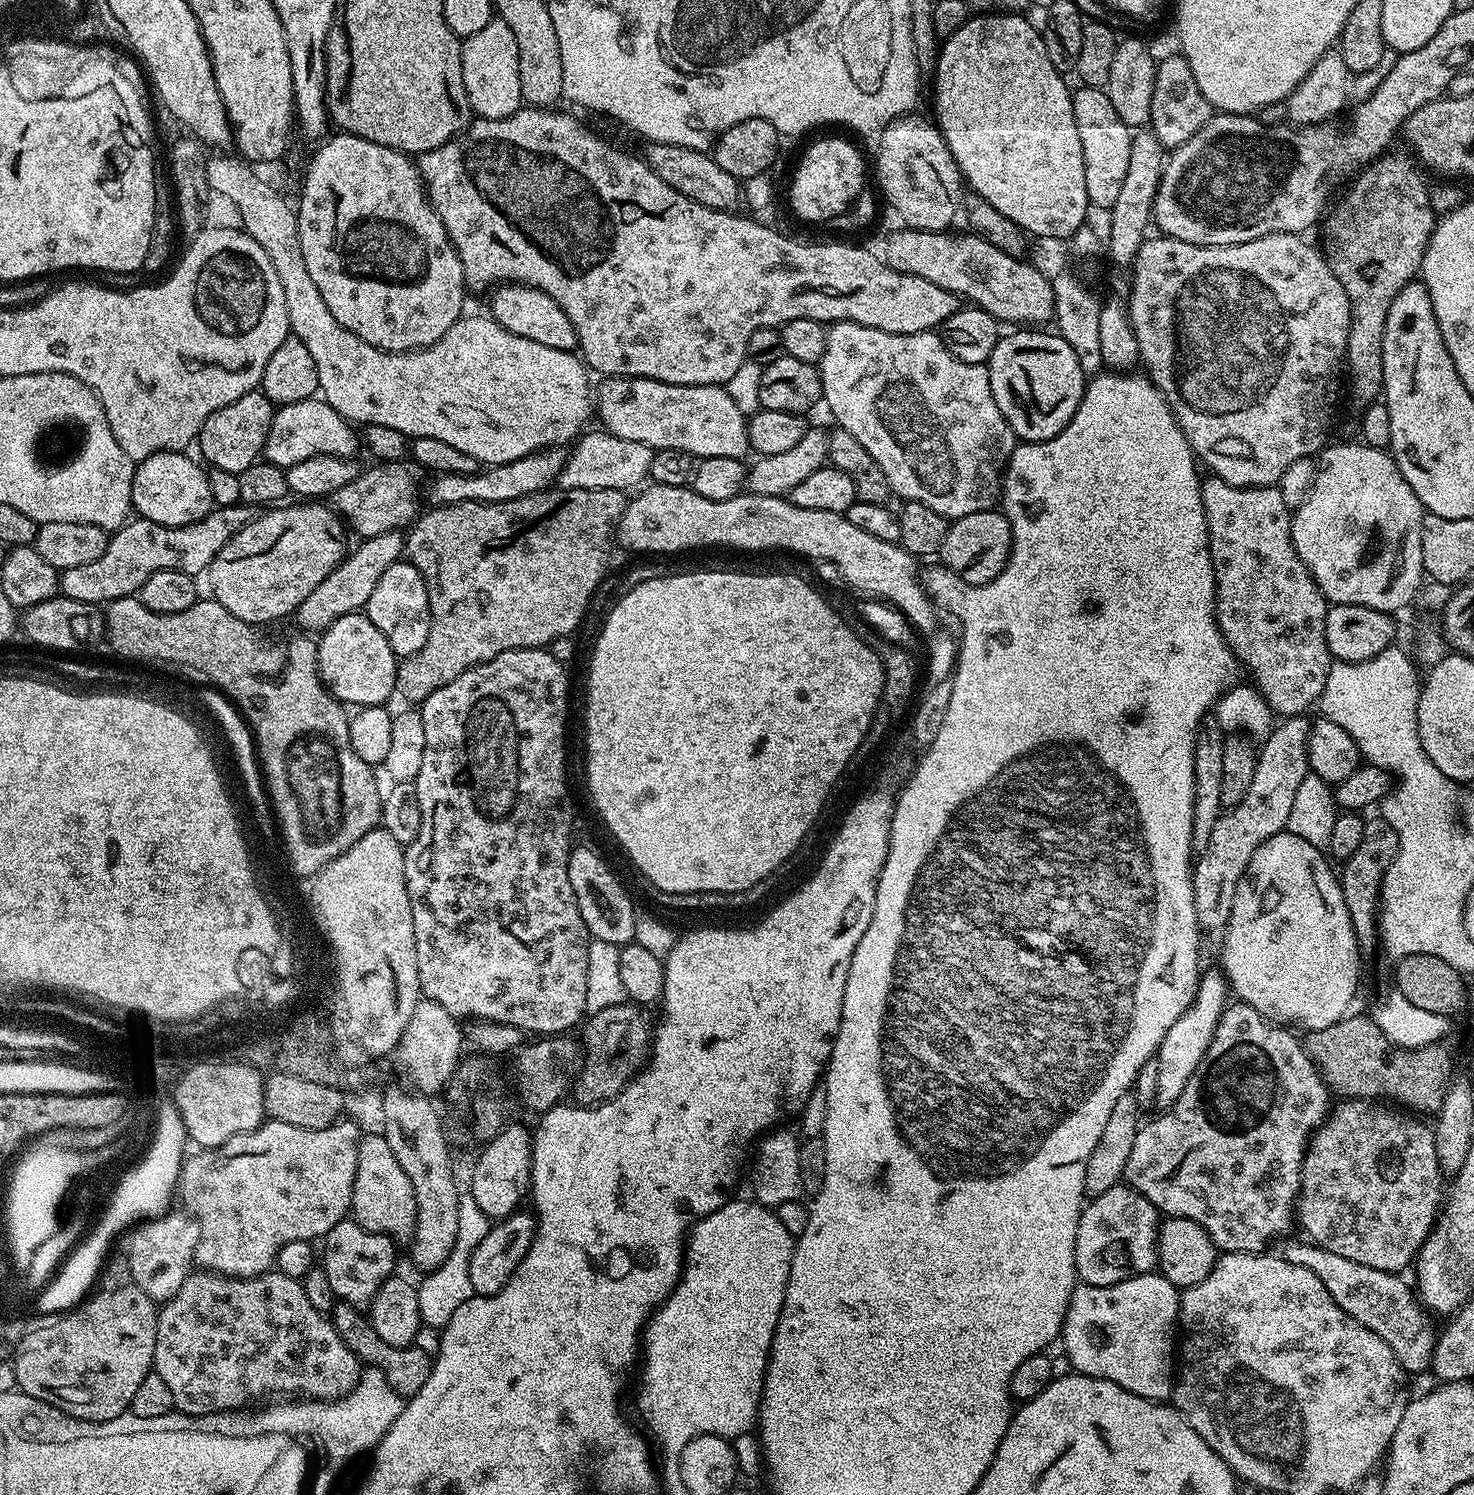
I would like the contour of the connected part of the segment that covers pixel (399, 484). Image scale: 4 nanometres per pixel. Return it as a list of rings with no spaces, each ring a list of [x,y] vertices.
[[[402,459],[376,462],[371,466],[373,468],[368,468],[365,472],[363,469],[354,478],[354,482],[334,490],[330,498],[330,507],[360,538],[407,529],[422,512],[422,469],[419,464]]]

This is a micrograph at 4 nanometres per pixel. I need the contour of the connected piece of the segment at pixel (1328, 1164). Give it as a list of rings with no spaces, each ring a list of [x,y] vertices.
[[[1344,1098],[1340,1105],[1329,1111],[1328,1119],[1320,1125],[1308,1141],[1308,1149],[1304,1152],[1304,1165],[1300,1175],[1300,1194],[1296,1197],[1295,1219],[1304,1227],[1303,1235],[1318,1248],[1330,1250],[1330,1254],[1342,1254],[1342,1258],[1350,1258],[1350,1262],[1358,1262],[1362,1266],[1374,1266],[1374,1270],[1383,1272],[1403,1273],[1404,1267],[1415,1261],[1420,1248],[1426,1242],[1428,1233],[1431,1232],[1436,1217],[1442,1208],[1442,1184],[1440,1188],[1440,1176],[1442,1169],[1438,1162],[1438,1150],[1434,1146],[1434,1131],[1423,1124],[1423,1119],[1412,1114],[1405,1114],[1395,1107],[1383,1108],[1383,1103],[1372,1098]]]

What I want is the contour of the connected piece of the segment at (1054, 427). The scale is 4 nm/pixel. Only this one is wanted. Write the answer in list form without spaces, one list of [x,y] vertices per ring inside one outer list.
[[[1016,330],[1013,336],[1008,334],[1001,335],[999,342],[994,346],[994,354],[990,354],[986,365],[988,377],[990,378],[990,390],[994,390],[994,402],[998,402],[998,410],[1002,410],[1002,418],[1006,418],[1006,422],[1014,430],[1017,438],[1024,442],[1035,442],[1037,440],[1049,440],[1054,438],[1070,421],[1074,418],[1074,414],[1078,410],[1078,406],[1084,397],[1084,389],[1086,387],[1086,375],[1081,366],[1078,364],[1078,357],[1074,354],[1074,350],[1070,348],[1070,344],[1066,342],[1059,334],[1044,332],[1048,330]]]

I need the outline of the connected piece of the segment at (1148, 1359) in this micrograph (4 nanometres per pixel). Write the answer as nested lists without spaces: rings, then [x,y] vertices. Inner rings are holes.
[[[1159,1271],[1144,1272],[1110,1286],[1077,1283],[1066,1310],[1062,1352],[1069,1356],[1079,1375],[1114,1382],[1147,1400],[1167,1401],[1178,1375],[1178,1321],[1180,1292]]]

